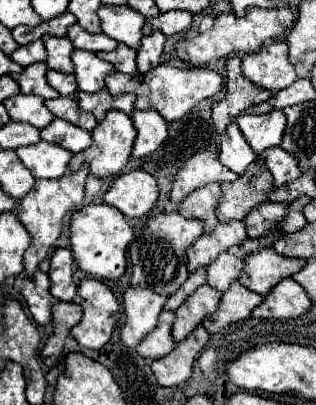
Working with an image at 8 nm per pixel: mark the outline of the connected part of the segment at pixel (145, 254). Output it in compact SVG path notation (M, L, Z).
M177 211L159 213L147 221L139 235L131 241L131 285L147 285L161 295L175 293L187 279L187 257L185 249L203 235L203 221L185 219Z

